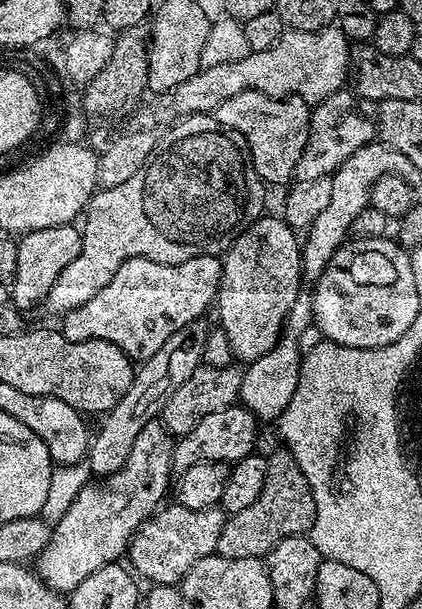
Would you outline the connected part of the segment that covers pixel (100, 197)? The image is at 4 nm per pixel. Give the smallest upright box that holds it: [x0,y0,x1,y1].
[45,114,265,317]

